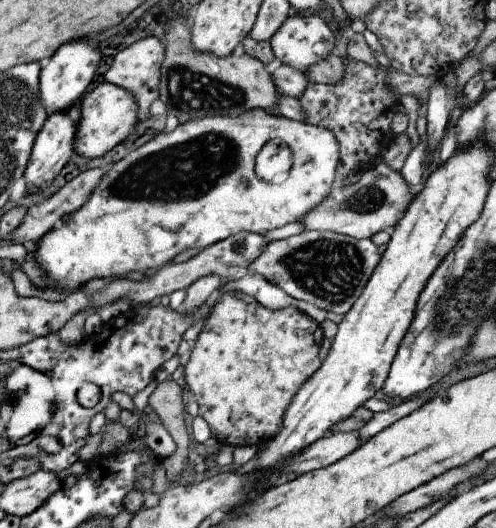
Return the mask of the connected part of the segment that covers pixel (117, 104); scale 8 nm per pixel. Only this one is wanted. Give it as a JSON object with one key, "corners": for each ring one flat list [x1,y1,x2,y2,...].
{"corners":[[100,82,91,92,82,95,79,102,79,121,75,126,73,152,87,159,100,158,120,144,137,123,137,104,134,95,115,84]]}

